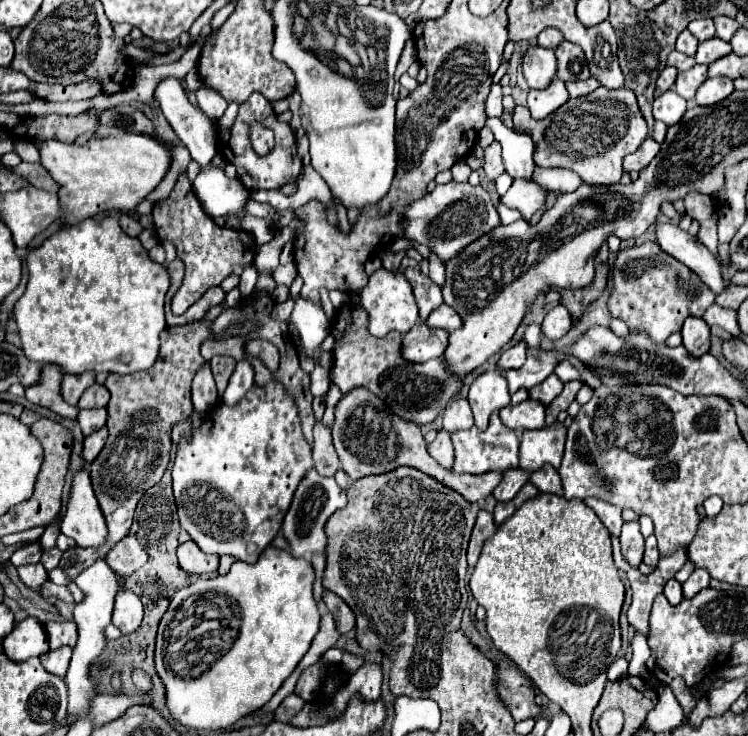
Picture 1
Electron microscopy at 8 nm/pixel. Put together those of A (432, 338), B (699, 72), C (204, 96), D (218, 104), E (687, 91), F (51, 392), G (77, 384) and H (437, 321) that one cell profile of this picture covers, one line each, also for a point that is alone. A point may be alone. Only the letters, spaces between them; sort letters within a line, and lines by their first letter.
A
B E
C D
F
G
H

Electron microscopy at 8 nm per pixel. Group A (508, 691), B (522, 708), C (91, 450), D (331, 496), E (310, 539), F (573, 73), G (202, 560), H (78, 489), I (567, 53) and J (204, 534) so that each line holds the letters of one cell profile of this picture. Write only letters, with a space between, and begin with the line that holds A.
A B
C
D E
F I
G
H
J

